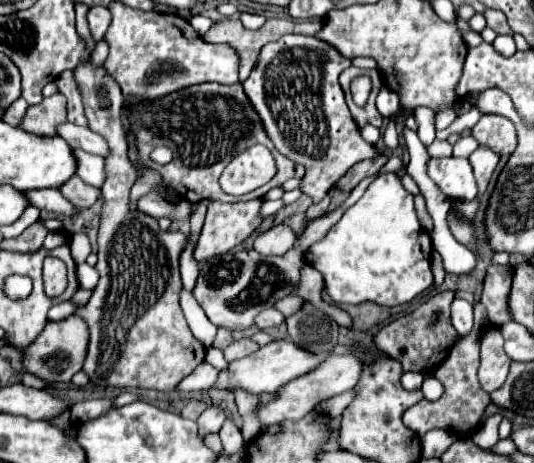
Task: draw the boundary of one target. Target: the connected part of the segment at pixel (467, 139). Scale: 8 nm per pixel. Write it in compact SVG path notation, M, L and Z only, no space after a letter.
M462 135L456 143L454 143L454 155L458 157L468 157L474 149L478 147L478 141L470 135Z

